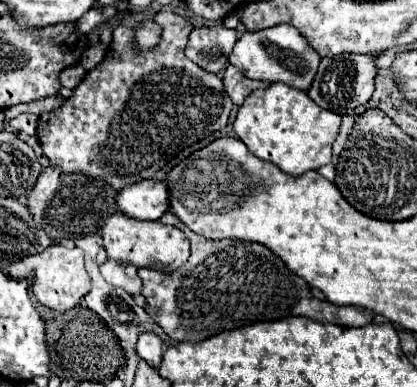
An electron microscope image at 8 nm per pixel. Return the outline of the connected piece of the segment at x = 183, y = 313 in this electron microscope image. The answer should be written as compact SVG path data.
M166 212L160 222L176 226L188 236L192 250L190 260L172 274L162 274L158 270L138 270L138 274L144 282L142 294L146 298L146 312L176 342L200 342L226 330L288 316L306 316L316 322L332 322L338 326L366 326L374 318L370 310L334 306L314 298L310 286L262 244L206 240L196 236L170 212Z

